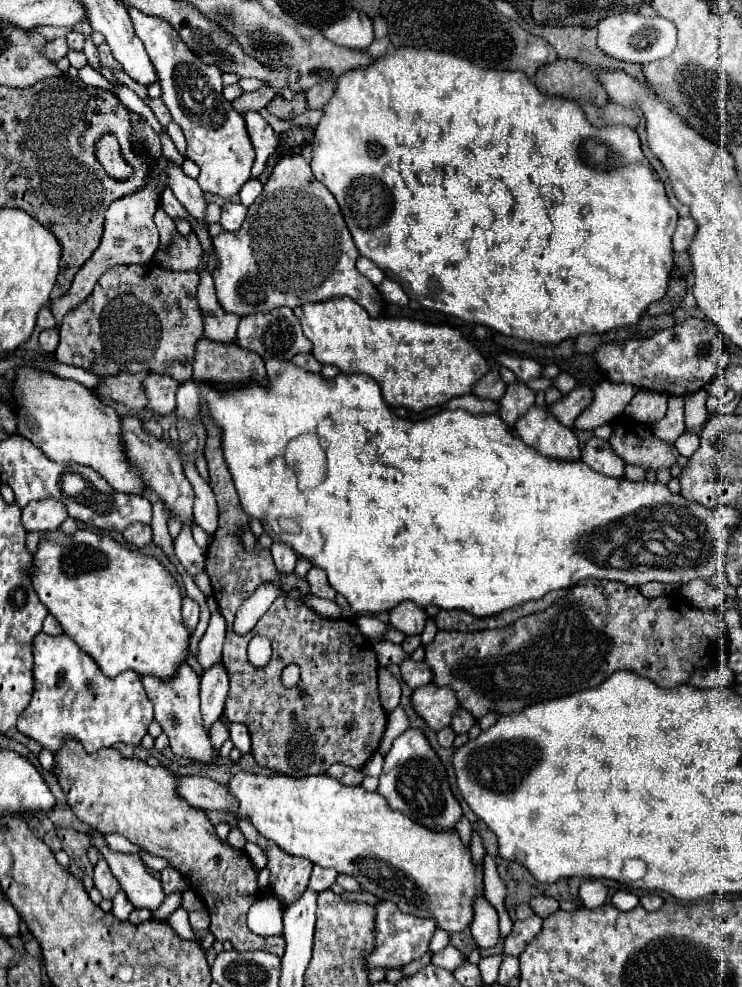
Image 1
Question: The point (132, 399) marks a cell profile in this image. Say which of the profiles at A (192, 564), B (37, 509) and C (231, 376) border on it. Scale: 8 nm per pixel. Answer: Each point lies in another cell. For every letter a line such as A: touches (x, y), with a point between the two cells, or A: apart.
A: apart
B: apart
C: apart

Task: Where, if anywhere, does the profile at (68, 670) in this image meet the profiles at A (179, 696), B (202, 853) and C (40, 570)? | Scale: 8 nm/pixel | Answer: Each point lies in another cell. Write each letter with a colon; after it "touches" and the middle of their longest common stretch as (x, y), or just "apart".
A: touches (147, 697)
B: touches (82, 745)
C: touches (95, 660)

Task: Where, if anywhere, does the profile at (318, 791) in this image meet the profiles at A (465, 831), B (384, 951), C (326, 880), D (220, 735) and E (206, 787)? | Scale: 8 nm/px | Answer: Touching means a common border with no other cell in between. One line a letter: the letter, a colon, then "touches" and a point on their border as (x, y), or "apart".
A: touches (461, 839)
B: touches (410, 912)
C: touches (326, 866)
D: apart
E: touches (232, 797)

